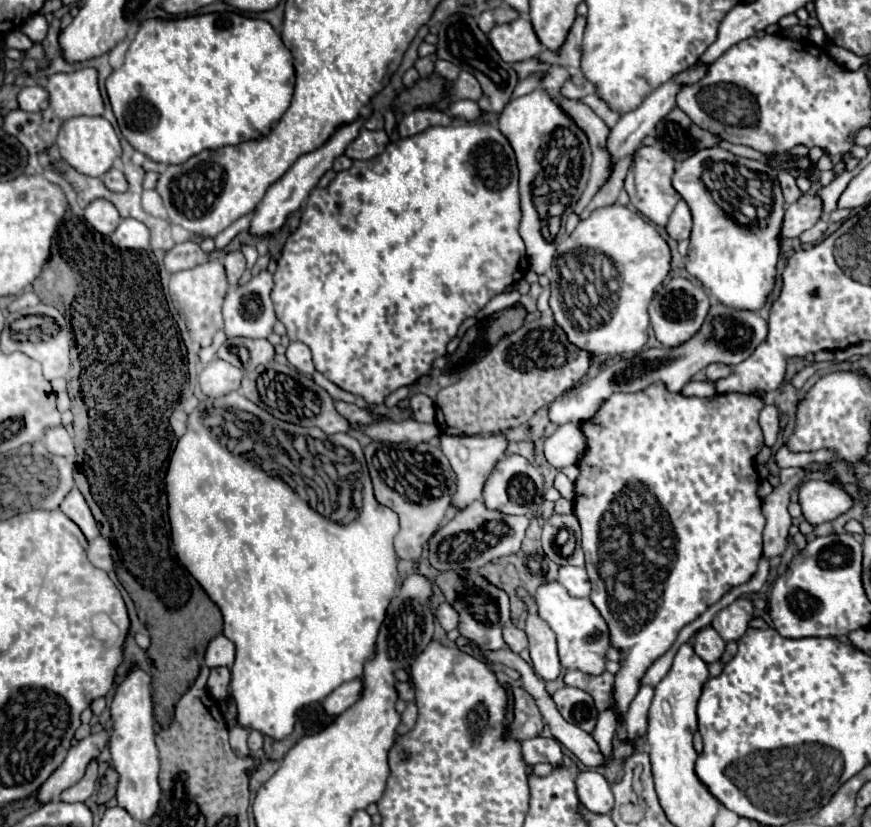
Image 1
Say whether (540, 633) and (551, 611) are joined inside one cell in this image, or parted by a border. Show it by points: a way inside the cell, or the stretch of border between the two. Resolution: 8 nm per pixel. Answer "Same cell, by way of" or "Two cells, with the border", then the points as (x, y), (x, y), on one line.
Two cells, with the border (535, 611), (554, 631), (563, 672)

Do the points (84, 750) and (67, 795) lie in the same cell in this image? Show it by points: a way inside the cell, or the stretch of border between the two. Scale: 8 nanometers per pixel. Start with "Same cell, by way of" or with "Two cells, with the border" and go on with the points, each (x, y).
Two cells, with the border (60, 799), (64, 790), (71, 788), (84, 777), (88, 764), (92, 760), (98, 759)

